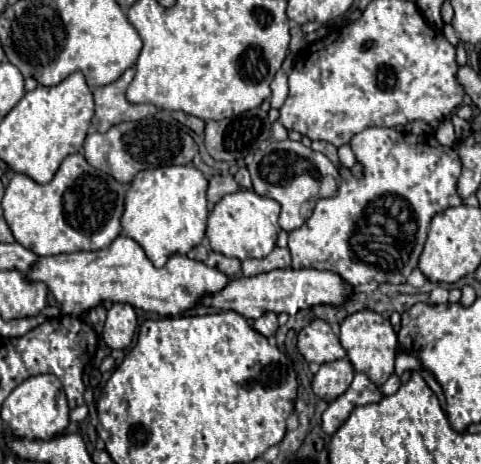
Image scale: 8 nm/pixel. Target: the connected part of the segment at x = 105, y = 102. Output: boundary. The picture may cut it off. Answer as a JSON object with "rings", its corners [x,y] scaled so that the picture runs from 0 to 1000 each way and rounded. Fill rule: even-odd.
{"rings":[[[272,144],[243,175],[202,188],[193,196],[193,213],[198,213],[193,274],[206,287],[218,287],[231,269],[243,269],[247,261],[289,261],[326,244],[326,231],[318,226],[277,226],[264,218],[260,196],[277,162],[281,149]]]}

